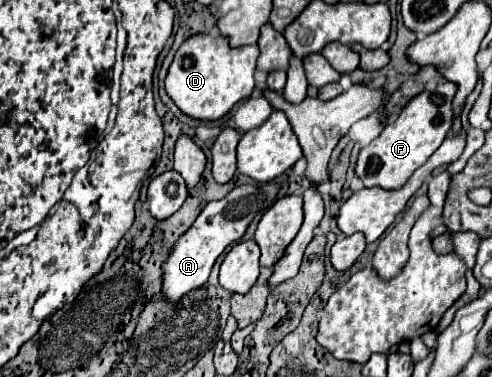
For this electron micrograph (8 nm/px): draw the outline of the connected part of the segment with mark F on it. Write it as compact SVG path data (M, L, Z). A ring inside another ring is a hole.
M441 82L435 90L423 90L401 110L395 122L385 124L383 132L369 146L361 148L355 174L367 188L379 186L385 190L401 188L407 178L417 170L443 142L453 122L453 98L457 86L453 82Z

